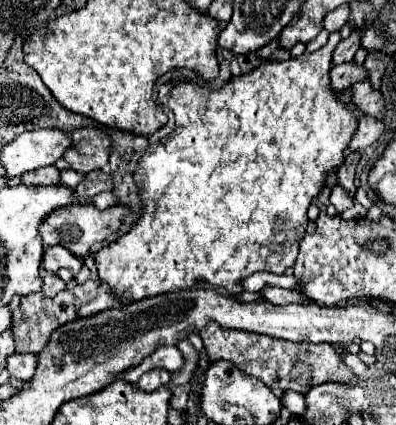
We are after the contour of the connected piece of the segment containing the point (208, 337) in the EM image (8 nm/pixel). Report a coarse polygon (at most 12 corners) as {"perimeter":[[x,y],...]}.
{"perimeter":[[199,332],[209,362],[227,360],[269,388],[299,394],[357,384],[329,344]]}

